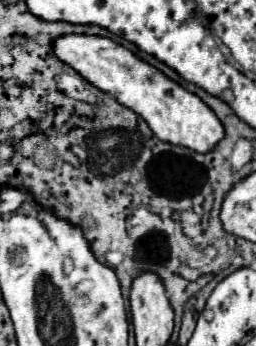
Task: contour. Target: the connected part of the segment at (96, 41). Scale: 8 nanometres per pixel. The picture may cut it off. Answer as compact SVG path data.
M65 35L55 41L55 53L91 85L111 93L121 105L141 115L161 141L185 145L197 153L207 153L213 145L217 145L217 141L221 141L221 121L217 121L217 115L197 95L185 91L179 83L171 81L161 71L111 39L93 35Z

